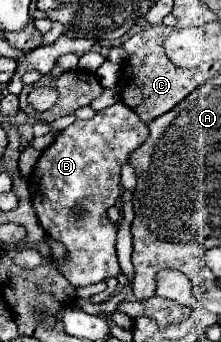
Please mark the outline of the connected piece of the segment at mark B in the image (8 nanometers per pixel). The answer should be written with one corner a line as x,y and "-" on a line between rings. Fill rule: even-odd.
116,103
88,121
76,119
60,131
50,147
46,147
30,175
32,207
44,231
66,247
64,261
56,263
44,257
44,265
60,271
74,287
92,285
106,277
118,277
120,265
116,257
116,225
110,223
106,211
120,197
120,171
128,155
148,137
148,125
124,103

